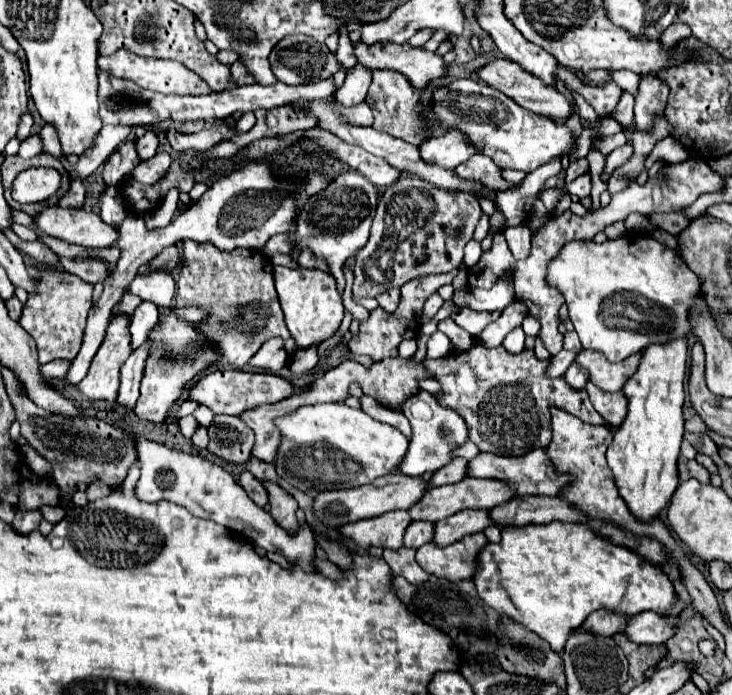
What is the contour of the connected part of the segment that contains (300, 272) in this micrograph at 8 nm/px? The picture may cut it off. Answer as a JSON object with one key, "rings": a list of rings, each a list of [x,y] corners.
{"rings":[[[276,266],[274,280],[276,280],[276,290],[282,304],[286,328],[290,330],[296,342],[296,348],[302,350],[302,348],[318,346],[320,342],[336,334],[344,316],[344,306],[342,306],[340,294],[336,290],[336,280],[332,274],[326,274],[320,270],[308,270],[308,268],[290,270],[284,266]]]}

